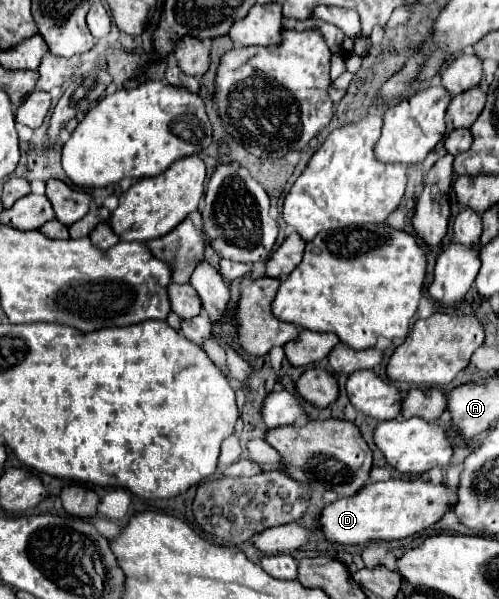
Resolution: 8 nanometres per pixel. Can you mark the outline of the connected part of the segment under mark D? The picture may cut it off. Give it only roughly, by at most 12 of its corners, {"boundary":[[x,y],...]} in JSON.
{"boundary":[[427,481],[367,483],[321,509],[339,545],[399,541],[439,521],[457,493]]}

